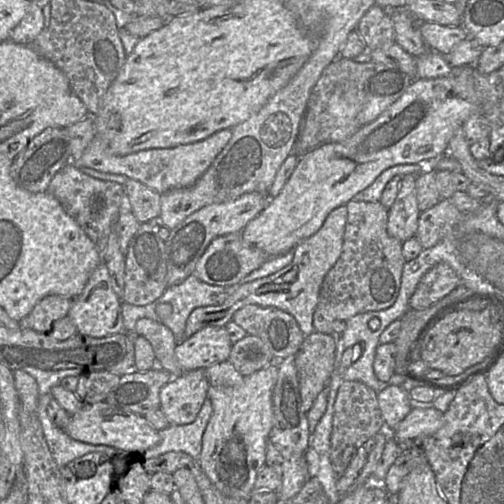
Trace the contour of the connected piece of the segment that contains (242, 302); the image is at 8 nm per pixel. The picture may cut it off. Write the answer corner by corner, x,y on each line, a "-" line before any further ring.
346,204
333,209
316,233
294,247
294,257
289,265
267,277
239,283
230,288
227,299
220,305
200,307
192,311
181,340
190,338
195,332
208,326
226,326
237,310
249,304
275,307
289,313
295,318
305,336
315,331
313,313
318,303
323,279
342,254
347,216

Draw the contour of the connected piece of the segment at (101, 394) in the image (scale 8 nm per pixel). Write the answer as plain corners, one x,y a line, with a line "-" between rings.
84,372
78,378
75,394
83,404
102,402
120,380
112,372

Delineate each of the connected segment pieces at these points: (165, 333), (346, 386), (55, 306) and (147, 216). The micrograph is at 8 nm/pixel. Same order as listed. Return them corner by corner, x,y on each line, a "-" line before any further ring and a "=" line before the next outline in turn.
147,318
139,319
136,322
134,334
143,336
151,344
159,367
174,377
187,372
175,357
177,339
163,323
=
358,381
343,383
334,402
334,415
330,437
330,461
337,474
343,473
350,461
368,440
385,425
378,404
378,393
=
49,295
36,304
26,316
29,329
48,333
55,321
67,317
74,298
=
128,179
123,185
131,204
131,212
140,223
160,217
161,194
137,180

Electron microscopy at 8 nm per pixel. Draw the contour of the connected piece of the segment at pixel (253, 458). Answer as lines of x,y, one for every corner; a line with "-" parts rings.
278,362
244,376
239,386
210,386
208,390
212,414
202,436
199,464
212,483
229,497
248,499
254,491
257,472
265,465
267,440
273,427
273,390
277,380

